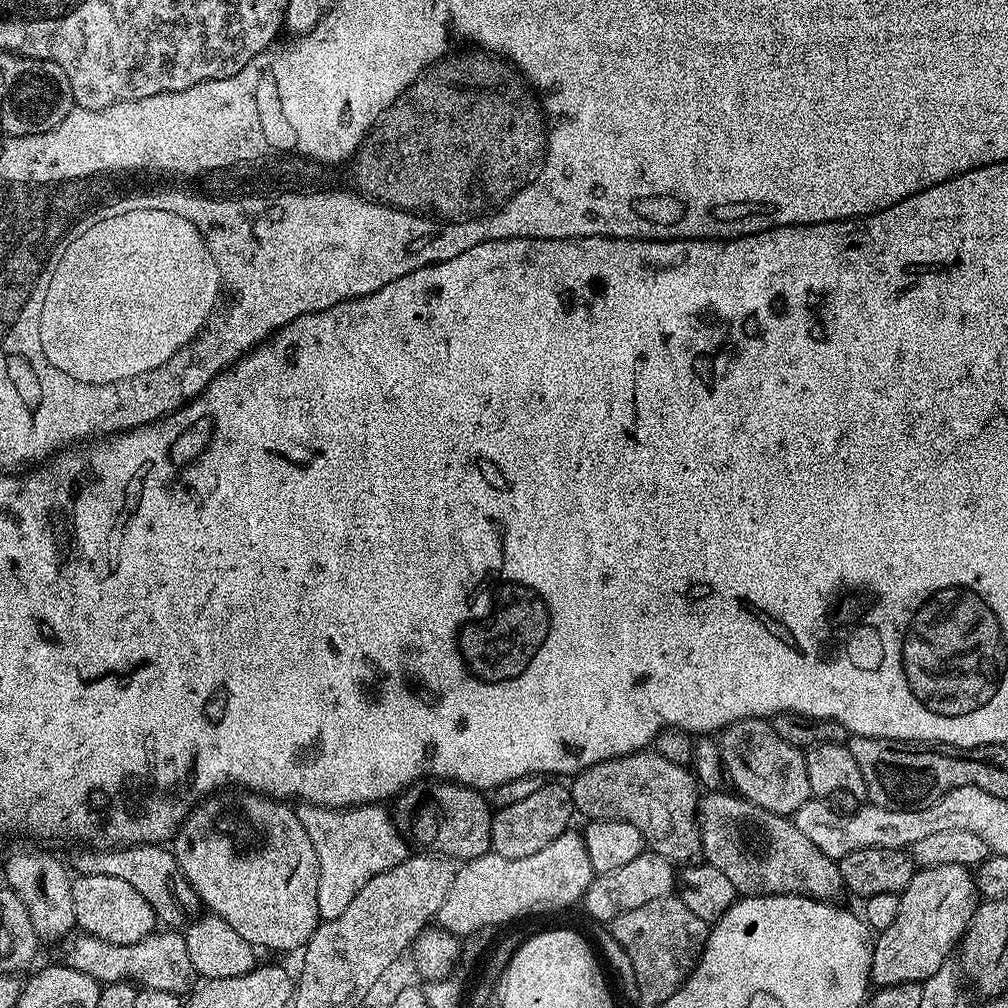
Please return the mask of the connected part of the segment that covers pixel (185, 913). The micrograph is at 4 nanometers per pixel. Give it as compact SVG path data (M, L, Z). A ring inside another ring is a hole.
M131 844L129 848L109 848L107 850L80 850L73 858L71 867L81 876L110 874L110 878L122 878L130 882L154 910L157 921L172 930L180 930L197 919L202 912L202 901L192 884L181 870L175 851L159 844Z

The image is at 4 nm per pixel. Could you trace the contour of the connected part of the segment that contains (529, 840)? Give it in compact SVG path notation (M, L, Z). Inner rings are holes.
M560 782L541 783L534 794L522 798L522 802L514 802L510 806L499 809L492 817L492 847L491 851L497 856L513 860L514 858L526 858L530 854L538 854L542 846L550 846L554 838L569 831L568 824L574 817L572 806L572 794L567 787Z

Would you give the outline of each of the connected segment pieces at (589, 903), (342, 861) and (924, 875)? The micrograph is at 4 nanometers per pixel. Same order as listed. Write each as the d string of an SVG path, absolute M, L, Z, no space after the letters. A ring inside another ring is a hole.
M651 850L642 851L627 866L593 875L590 886L584 892L582 907L594 919L611 922L615 916L624 914L626 910L634 910L645 902L654 902L654 898L671 896L678 888L678 872L672 868L675 868L673 861L665 856Z
M301 803L295 809L296 817L302 822L302 830L310 834L310 842L314 846L314 854L318 854L318 910L321 921L333 920L350 906L354 894L370 882L378 874L398 866L403 860L408 859L410 849L406 841L400 837L397 821L390 815L387 807L380 804L358 804L354 808L321 808L319 804Z
M962 864L934 866L913 871L912 881L899 893L898 915L891 926L875 937L872 950L872 979L876 986L890 984L915 984L929 980L943 964L949 963L952 951L957 951L972 921L978 904L978 880L973 869Z

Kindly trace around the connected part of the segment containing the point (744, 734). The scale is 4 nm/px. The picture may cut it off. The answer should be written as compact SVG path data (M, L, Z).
M767 719L739 720L729 724L719 733L718 743L723 775L732 779L736 787L733 789L751 804L779 816L791 817L812 796L810 778L806 778L804 752L790 746L790 742L782 742Z

